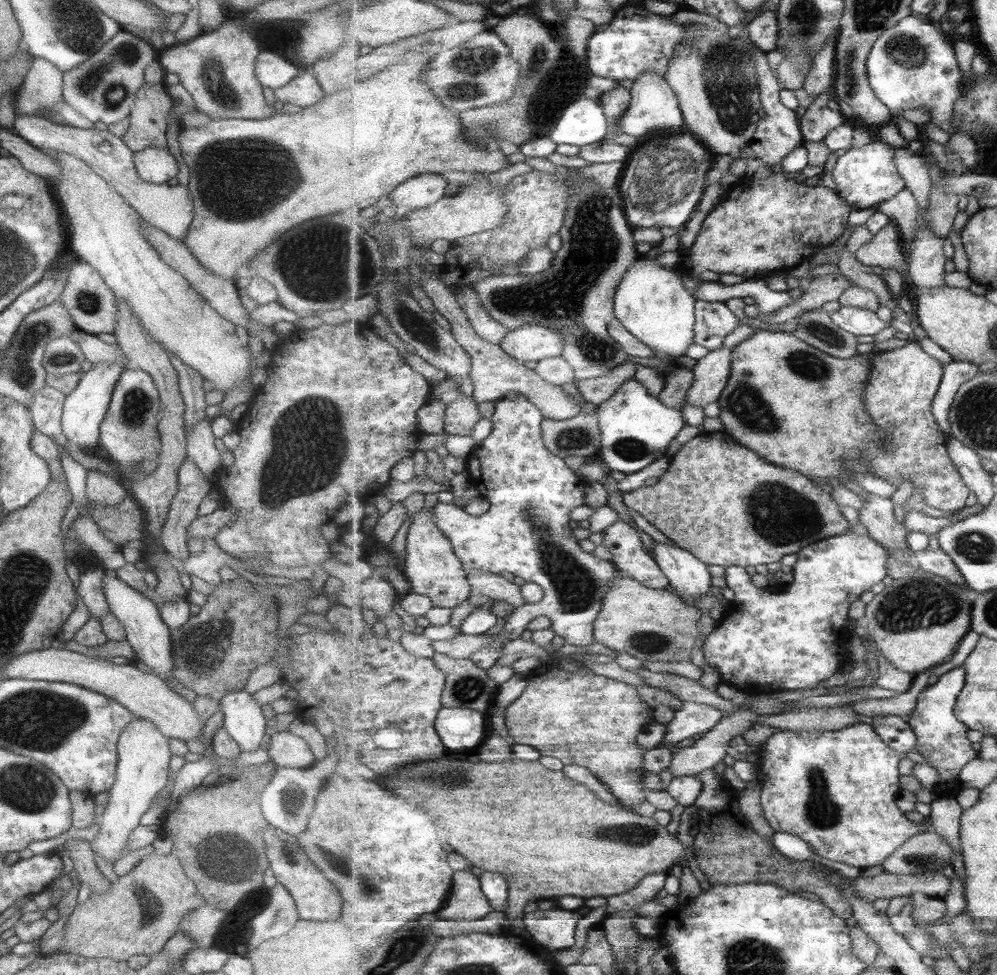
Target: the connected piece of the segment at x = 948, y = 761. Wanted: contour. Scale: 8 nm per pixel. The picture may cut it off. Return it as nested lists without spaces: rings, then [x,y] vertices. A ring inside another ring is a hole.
[[[962,665],[947,671],[932,686],[925,688],[918,699],[915,712],[909,717],[908,723],[917,733],[918,743],[916,752],[921,754],[929,766],[938,772],[938,782],[934,793],[950,794],[953,786],[961,782],[961,773],[965,766],[980,757],[973,748],[973,741],[968,737],[970,728],[956,715],[956,706],[959,696],[964,692],[968,683],[968,672]]]

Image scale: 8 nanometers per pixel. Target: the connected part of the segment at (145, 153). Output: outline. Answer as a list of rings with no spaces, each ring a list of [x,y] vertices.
[[[151,146],[135,152],[133,164],[137,176],[148,183],[165,183],[177,174],[175,158],[161,146]]]

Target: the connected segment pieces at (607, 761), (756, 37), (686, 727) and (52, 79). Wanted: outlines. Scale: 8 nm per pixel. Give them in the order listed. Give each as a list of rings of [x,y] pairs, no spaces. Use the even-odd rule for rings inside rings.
[[[551,661],[541,664],[529,673],[529,686],[524,694],[507,706],[504,712],[506,725],[517,745],[537,748],[543,756],[554,756],[564,765],[577,764],[588,768],[616,796],[618,803],[637,808],[645,802],[643,792],[646,750],[639,744],[638,736],[649,725],[643,716],[645,704],[635,686],[605,676],[567,672]]]
[[[765,8],[753,9],[748,22],[748,38],[763,52],[776,55],[780,33],[780,24],[775,21],[776,13],[763,11]]]
[[[685,702],[682,709],[675,712],[667,724],[668,730],[664,742],[673,753],[679,749],[679,743],[695,734],[704,735],[724,717],[723,711],[713,705],[697,702]]]
[[[32,57],[31,67],[24,77],[24,82],[15,93],[15,115],[39,115],[43,109],[59,106],[62,102],[61,92],[61,71],[46,60]]]

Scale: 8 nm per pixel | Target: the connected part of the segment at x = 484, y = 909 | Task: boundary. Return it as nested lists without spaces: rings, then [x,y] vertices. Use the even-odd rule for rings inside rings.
[[[469,868],[454,873],[453,886],[444,907],[437,912],[437,917],[445,920],[479,920],[494,911],[491,901],[485,896],[482,889],[480,875],[475,876]]]

